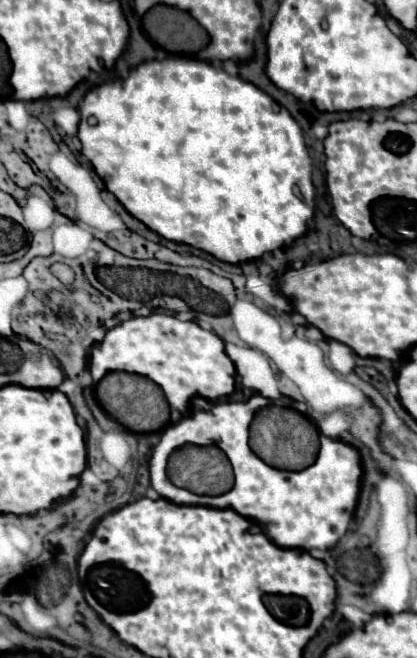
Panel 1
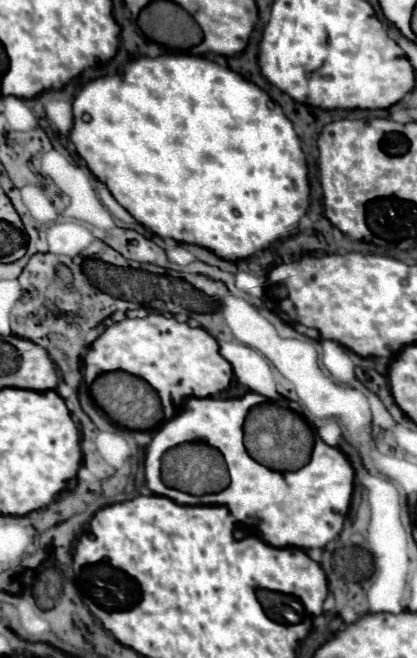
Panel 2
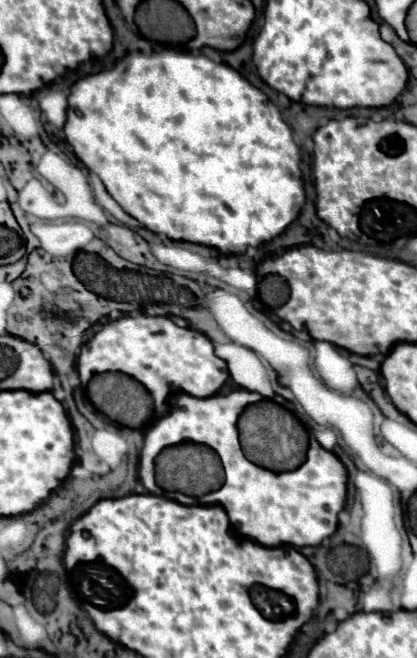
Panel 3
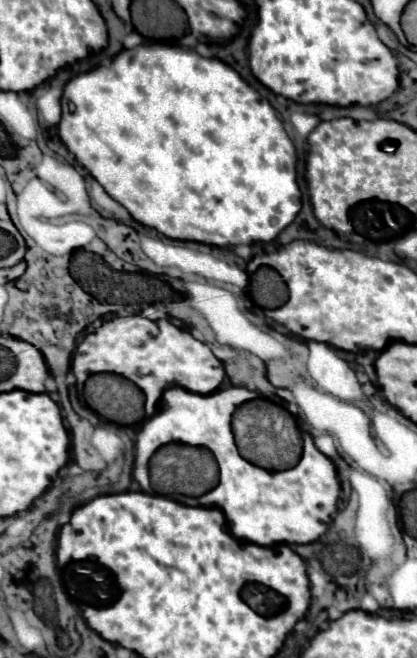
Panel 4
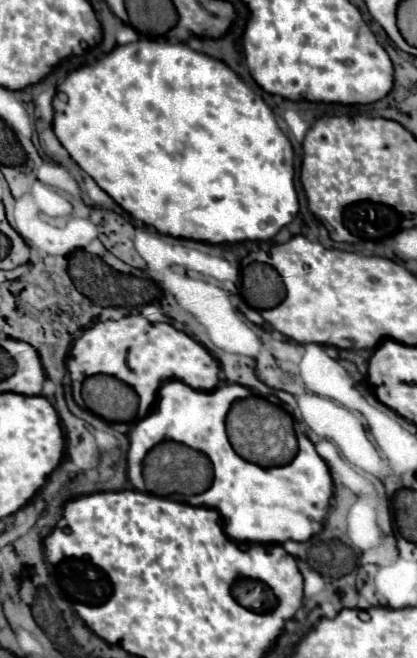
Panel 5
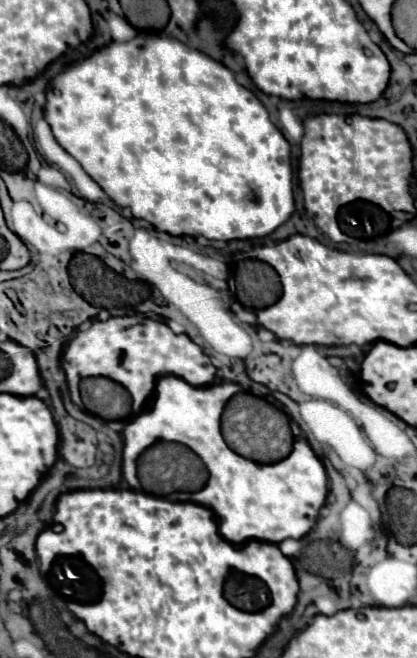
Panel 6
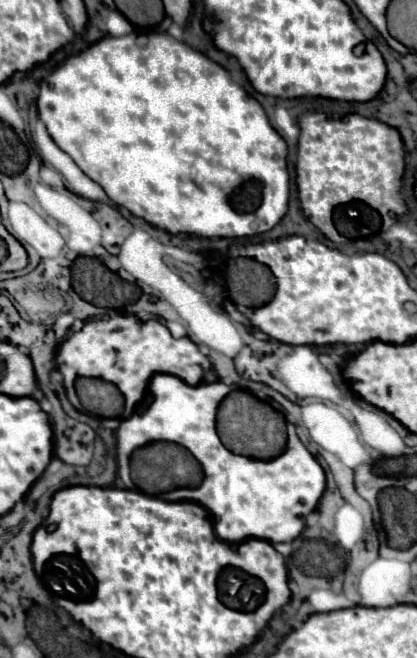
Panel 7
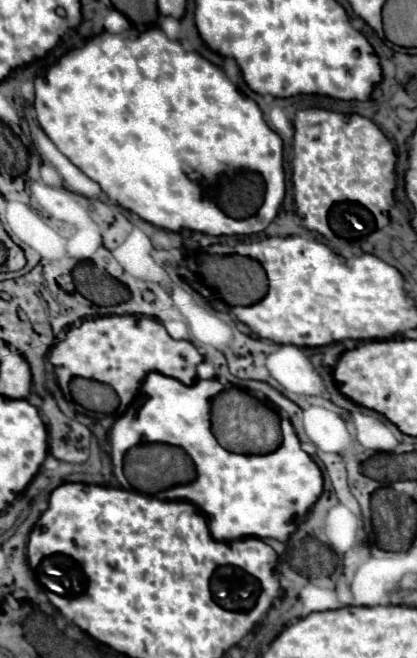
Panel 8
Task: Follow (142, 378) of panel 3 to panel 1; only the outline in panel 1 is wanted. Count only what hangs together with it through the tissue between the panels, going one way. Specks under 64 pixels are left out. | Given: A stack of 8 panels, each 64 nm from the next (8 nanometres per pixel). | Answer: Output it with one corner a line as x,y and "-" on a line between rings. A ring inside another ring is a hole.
152,312
152,316
136,316
106,332
104,340
94,344
90,354
90,374
100,382
108,372
124,370
154,380
166,394
170,406
180,414
188,414
192,398
218,400
234,392
234,362
224,350
224,342
194,320
182,322
176,316

